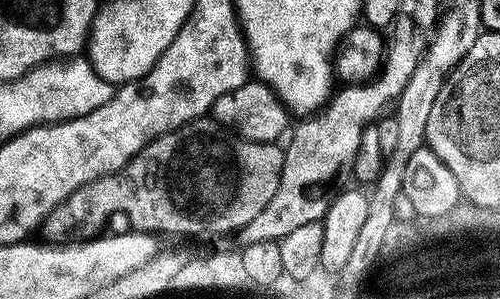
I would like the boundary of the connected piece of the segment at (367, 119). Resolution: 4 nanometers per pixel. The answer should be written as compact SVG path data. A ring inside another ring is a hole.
M394 56L394 60L384 60L389 70L396 72L380 72L377 78L365 85L347 85L339 89L333 98L317 114L311 114L289 135L290 143L285 143L282 155L282 171L280 184L276 184L276 192L268 204L264 204L264 212L260 212L240 230L247 243L268 240L278 242L288 232L301 228L304 224L321 222L326 216L326 209L332 201L330 185L337 180L338 174L351 169L356 156L356 148L360 144L360 136L366 127L383 113L386 105L397 100L404 92L412 72L406 70L406 60L402 56Z

